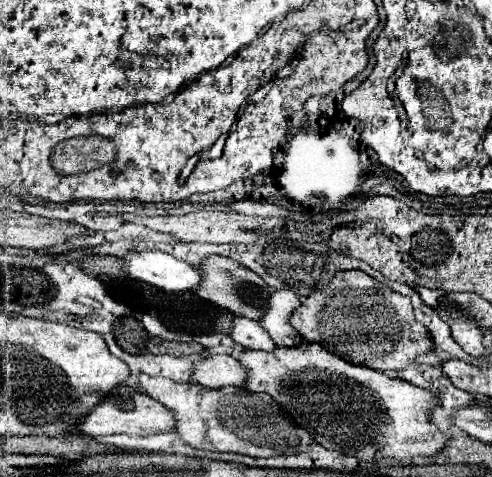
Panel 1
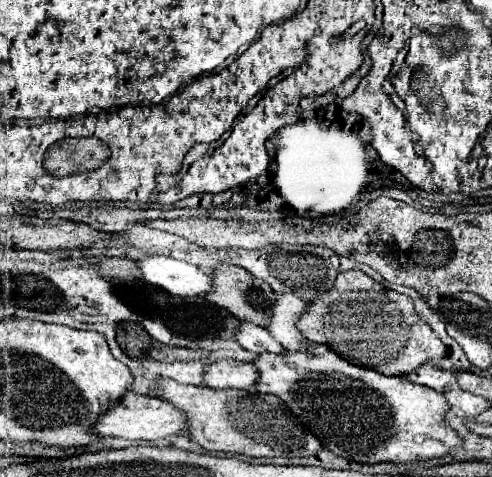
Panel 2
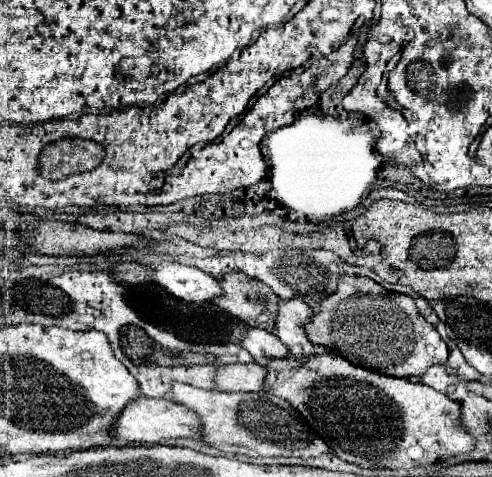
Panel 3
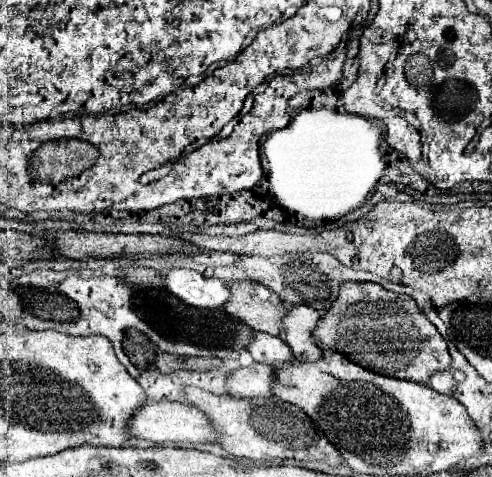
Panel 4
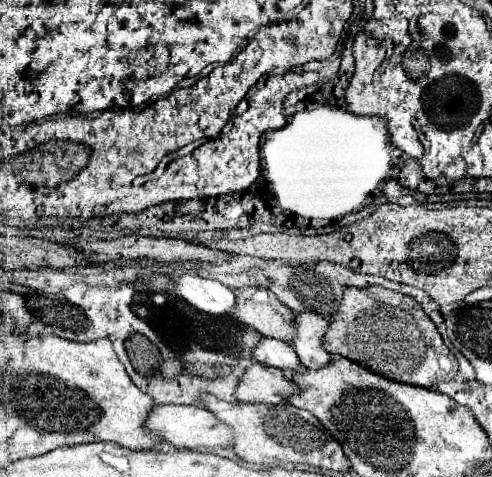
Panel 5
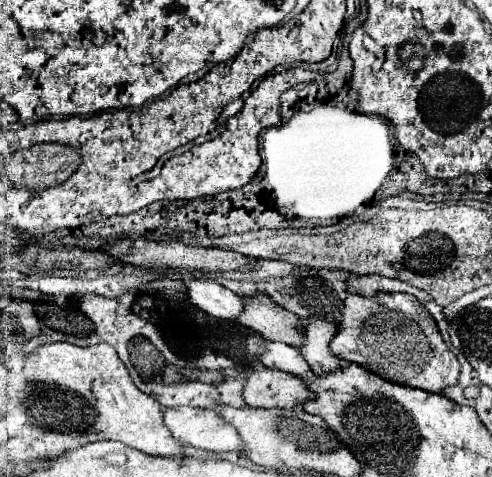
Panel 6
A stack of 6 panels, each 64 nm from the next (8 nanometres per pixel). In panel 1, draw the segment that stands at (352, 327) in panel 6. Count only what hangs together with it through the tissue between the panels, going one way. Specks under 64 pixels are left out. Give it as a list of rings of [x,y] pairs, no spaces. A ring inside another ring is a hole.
[[[360,270],[336,272],[330,284],[316,290],[294,310],[290,324],[306,342],[318,342],[328,352],[360,366],[394,374],[416,356],[432,350],[428,330],[414,320],[408,296],[390,290],[384,282]]]

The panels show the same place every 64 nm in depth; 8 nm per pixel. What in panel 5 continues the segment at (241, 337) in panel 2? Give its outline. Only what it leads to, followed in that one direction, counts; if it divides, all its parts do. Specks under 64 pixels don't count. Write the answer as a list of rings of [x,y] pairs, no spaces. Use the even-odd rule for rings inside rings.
[[[266,336],[260,338],[258,346],[252,350],[252,356],[256,362],[280,370],[296,370],[302,366],[294,348],[288,342],[280,342],[276,338],[266,338]]]

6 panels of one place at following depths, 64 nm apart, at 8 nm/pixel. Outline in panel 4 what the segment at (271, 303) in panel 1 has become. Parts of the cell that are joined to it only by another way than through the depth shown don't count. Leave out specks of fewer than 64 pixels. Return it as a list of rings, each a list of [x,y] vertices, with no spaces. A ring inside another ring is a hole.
[[[288,306],[280,338],[292,348],[296,360],[314,362],[322,358],[322,350],[312,338],[312,330],[316,328],[318,320],[320,314],[310,306]]]

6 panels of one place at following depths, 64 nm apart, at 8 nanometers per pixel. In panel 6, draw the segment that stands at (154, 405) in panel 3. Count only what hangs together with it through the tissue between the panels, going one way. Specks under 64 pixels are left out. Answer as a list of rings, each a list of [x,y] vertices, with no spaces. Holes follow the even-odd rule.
[[[192,406],[166,408],[164,424],[178,442],[190,444],[192,448],[208,452],[240,452],[244,448],[244,442],[240,440],[232,424],[216,416],[214,410]]]

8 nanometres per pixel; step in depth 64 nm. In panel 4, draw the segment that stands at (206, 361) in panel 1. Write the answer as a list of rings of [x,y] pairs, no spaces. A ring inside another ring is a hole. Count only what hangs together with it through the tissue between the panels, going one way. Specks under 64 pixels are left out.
[[[254,362],[248,368],[238,368],[226,378],[226,392],[238,398],[270,398],[274,370],[268,364]]]

